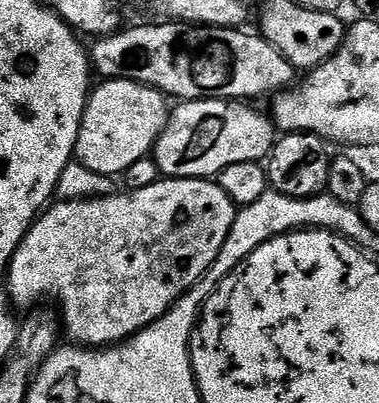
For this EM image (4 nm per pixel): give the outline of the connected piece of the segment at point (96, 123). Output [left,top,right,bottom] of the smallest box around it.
[75,80,171,178]

